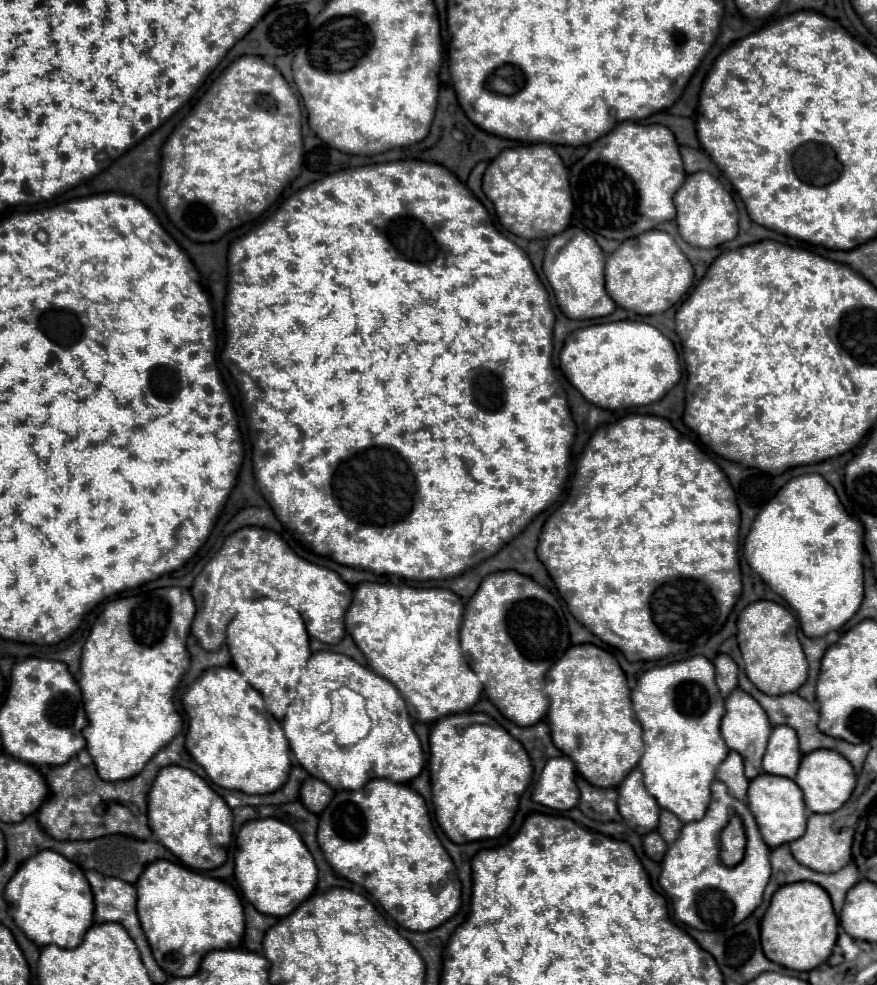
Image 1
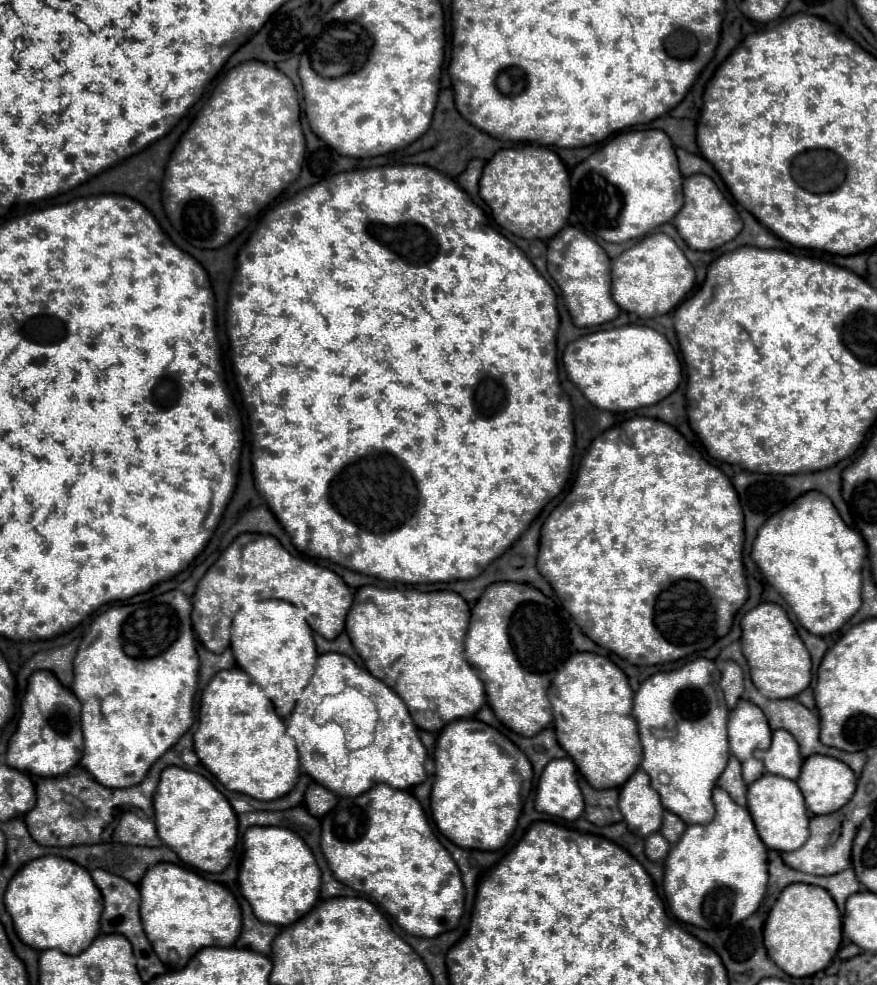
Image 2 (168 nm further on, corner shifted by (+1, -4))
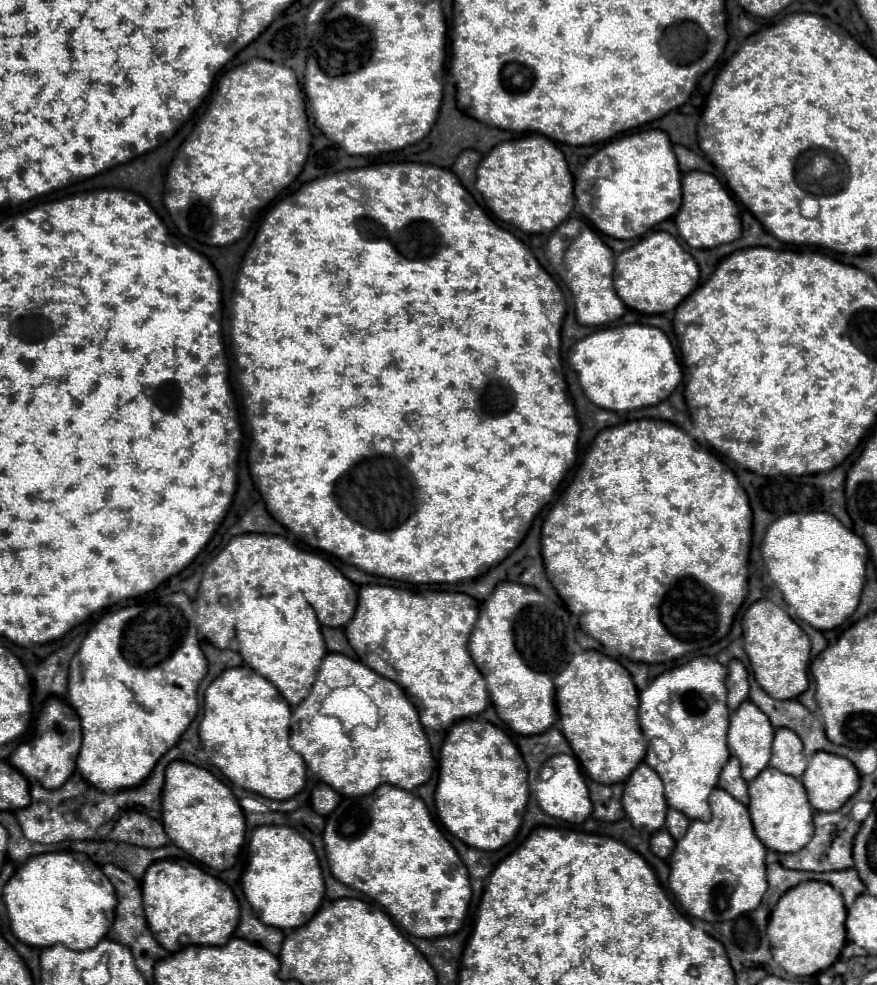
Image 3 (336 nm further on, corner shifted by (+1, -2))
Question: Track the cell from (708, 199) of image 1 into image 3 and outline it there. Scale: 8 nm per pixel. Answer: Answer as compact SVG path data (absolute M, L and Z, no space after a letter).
M692 170L684 174L682 178L682 192L684 192L684 204L676 216L676 226L680 236L692 248L712 248L724 242L732 242L740 236L740 220L738 220L736 202L724 190L718 178L702 170Z

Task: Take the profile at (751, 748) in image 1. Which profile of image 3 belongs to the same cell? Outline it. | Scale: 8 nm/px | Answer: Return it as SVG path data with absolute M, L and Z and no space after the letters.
M744 700L730 716L728 746L740 758L746 780L756 778L768 764L772 754L774 726L768 716L750 700Z

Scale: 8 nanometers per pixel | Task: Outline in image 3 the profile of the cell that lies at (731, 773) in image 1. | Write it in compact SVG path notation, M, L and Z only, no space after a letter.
M730 756L730 760L726 762L726 766L722 768L718 786L724 788L726 792L730 792L742 804L748 804L748 786L746 786L746 780L742 778L740 760L736 756Z

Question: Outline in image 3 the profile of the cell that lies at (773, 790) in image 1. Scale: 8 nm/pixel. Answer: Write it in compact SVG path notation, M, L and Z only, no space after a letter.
M768 766L754 780L748 782L748 792L750 792L748 810L752 816L752 824L754 824L756 836L766 844L766 848L776 852L798 852L810 842L814 834L814 824L812 824L814 810L798 778Z

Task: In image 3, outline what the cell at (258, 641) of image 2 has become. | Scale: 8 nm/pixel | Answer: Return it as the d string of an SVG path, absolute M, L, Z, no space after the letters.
M258 596L258 598L248 598L240 600L236 606L236 640L240 642L240 654L244 662L258 674L262 674L266 680L270 680L282 696L288 700L288 704L296 706L300 700L304 700L312 684L316 680L316 672L320 668L320 662L326 654L326 644L320 632L320 624L316 618L316 612L312 606L298 596Z

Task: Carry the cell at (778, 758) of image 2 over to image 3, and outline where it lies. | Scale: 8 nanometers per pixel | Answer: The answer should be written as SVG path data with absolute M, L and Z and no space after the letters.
M776 730L774 732L774 746L772 746L772 758L770 766L778 768L784 774L790 776L802 776L806 770L806 756L800 736L794 730Z

